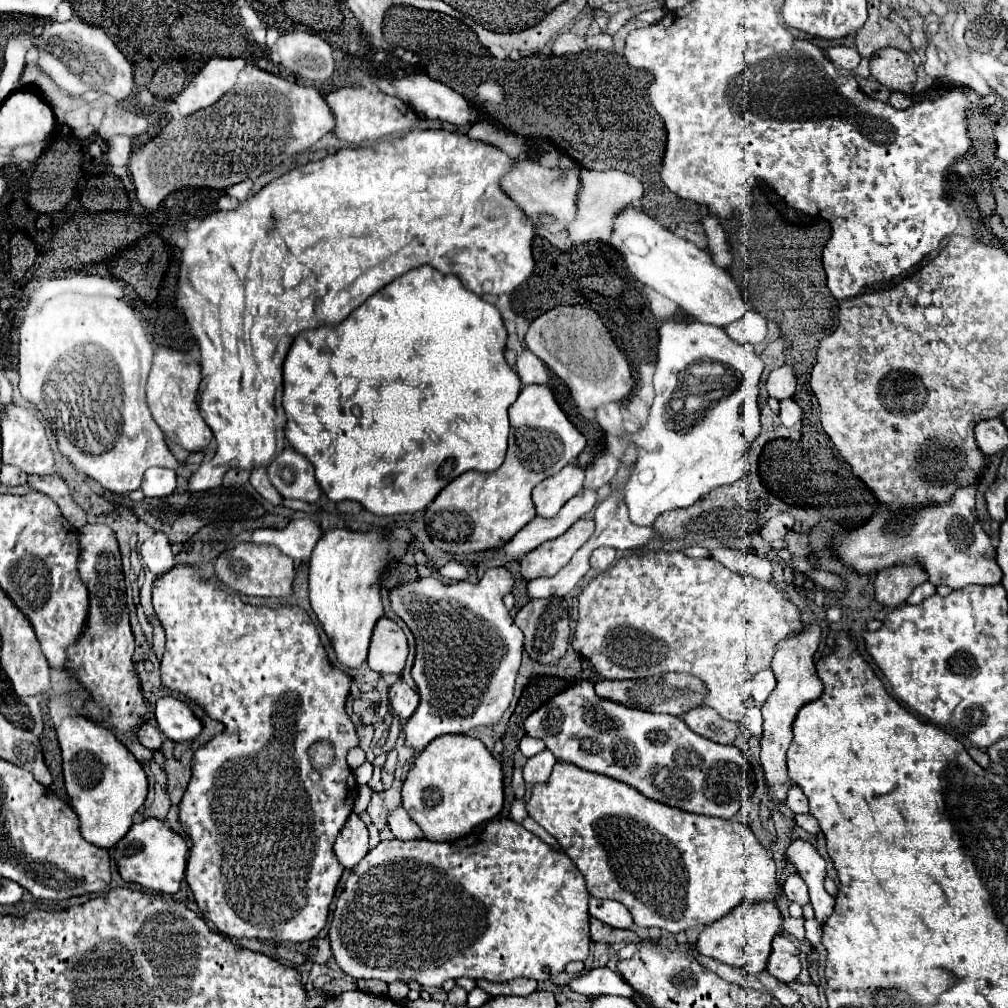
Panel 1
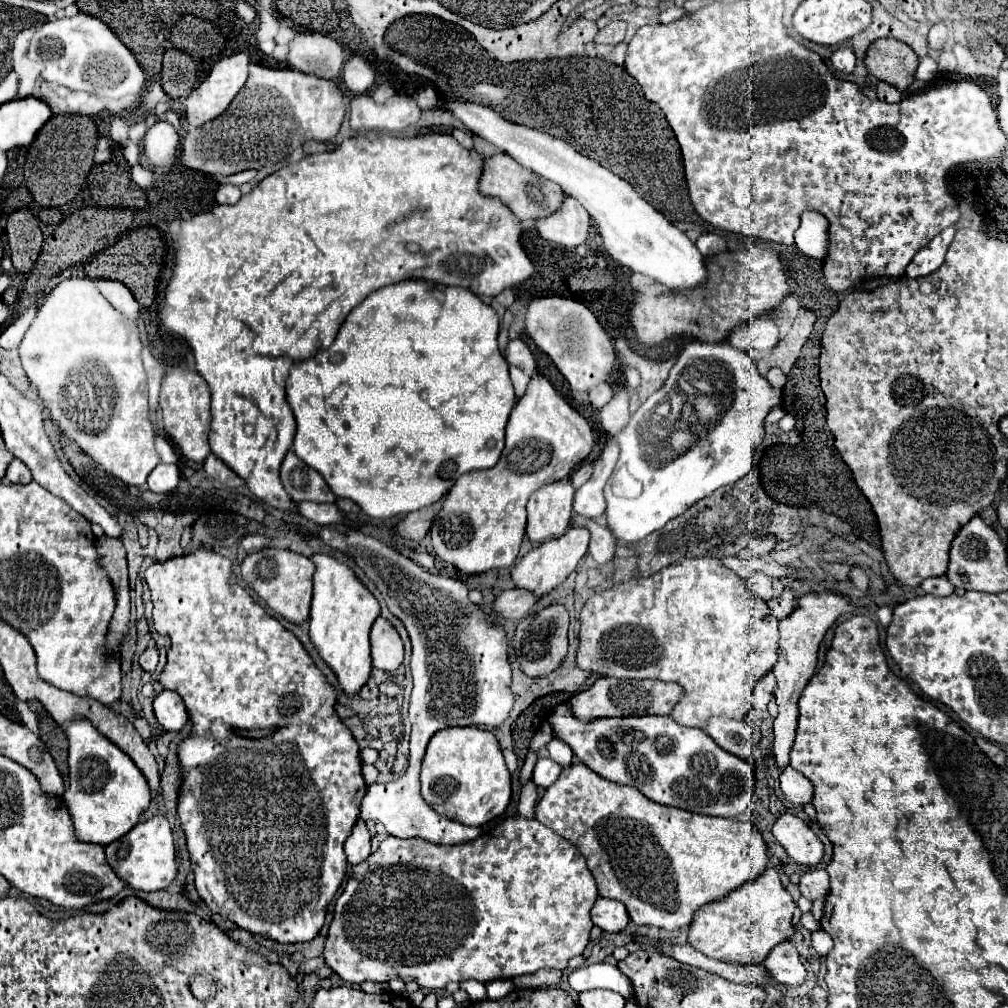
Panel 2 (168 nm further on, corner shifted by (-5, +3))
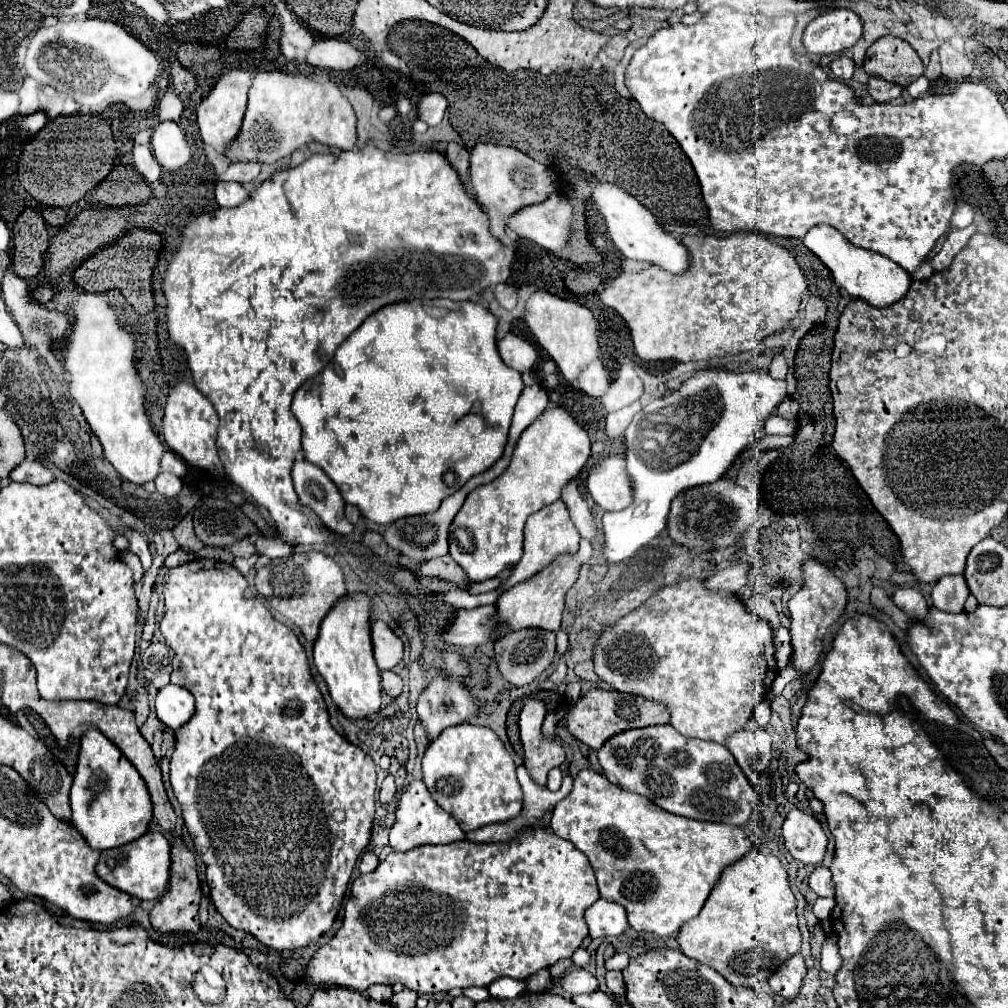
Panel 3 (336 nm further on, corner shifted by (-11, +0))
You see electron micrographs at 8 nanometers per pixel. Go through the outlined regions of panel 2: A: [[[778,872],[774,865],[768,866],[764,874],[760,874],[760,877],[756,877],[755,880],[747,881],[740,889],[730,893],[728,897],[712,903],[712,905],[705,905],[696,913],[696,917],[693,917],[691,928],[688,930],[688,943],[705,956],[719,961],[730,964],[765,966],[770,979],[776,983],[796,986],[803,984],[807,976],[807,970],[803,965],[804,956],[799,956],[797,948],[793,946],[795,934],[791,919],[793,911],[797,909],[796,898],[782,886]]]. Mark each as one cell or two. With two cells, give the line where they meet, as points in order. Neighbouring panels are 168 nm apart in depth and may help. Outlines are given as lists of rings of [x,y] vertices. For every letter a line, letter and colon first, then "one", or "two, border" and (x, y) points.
A: two, border (792, 940), (785, 939), (781, 941), (764, 958), (761, 962), (762, 964)

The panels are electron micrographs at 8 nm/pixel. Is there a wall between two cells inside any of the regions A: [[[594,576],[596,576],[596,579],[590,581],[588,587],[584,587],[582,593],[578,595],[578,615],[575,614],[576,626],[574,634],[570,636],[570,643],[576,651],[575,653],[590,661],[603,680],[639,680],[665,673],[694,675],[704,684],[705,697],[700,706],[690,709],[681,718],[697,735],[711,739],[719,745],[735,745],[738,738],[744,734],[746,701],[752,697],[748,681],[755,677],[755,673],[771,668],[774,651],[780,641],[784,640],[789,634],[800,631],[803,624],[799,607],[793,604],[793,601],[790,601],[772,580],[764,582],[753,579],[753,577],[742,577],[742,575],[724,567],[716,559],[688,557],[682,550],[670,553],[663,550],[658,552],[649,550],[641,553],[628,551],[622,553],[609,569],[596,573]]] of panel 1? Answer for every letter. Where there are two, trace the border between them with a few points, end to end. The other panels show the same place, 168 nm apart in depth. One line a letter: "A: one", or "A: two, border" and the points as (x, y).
A: two, border (700, 706), (713, 708), (727, 720), (737, 722), (743, 727)

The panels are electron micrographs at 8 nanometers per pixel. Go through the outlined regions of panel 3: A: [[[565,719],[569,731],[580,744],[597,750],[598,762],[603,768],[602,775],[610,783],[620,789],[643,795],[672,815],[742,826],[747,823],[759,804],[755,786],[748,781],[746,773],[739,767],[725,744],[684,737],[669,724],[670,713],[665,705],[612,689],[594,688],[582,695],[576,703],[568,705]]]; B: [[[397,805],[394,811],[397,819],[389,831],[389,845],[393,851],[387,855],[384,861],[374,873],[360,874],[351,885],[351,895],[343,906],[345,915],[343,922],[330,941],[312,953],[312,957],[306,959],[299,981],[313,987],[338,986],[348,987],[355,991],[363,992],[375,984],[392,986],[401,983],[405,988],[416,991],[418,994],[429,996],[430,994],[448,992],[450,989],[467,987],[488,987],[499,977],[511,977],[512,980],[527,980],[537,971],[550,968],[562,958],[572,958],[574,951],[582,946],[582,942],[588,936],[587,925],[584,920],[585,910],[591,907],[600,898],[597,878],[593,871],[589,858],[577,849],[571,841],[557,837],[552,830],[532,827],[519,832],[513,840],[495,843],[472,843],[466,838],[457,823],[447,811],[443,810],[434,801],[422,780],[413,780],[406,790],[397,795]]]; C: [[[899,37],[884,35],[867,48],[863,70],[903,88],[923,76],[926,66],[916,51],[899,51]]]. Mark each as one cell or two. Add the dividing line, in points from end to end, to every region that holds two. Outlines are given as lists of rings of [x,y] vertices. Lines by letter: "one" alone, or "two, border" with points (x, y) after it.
A: two, border (668, 724), (631, 728), (616, 733), (597, 750)
B: two, border (465, 838), (446, 844), (422, 844), (404, 852), (393, 850)
C: one

